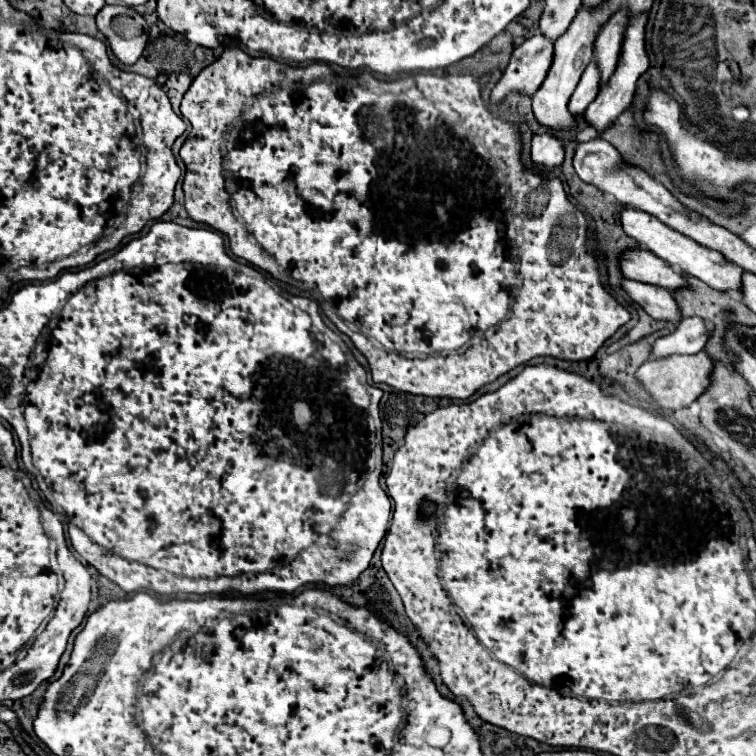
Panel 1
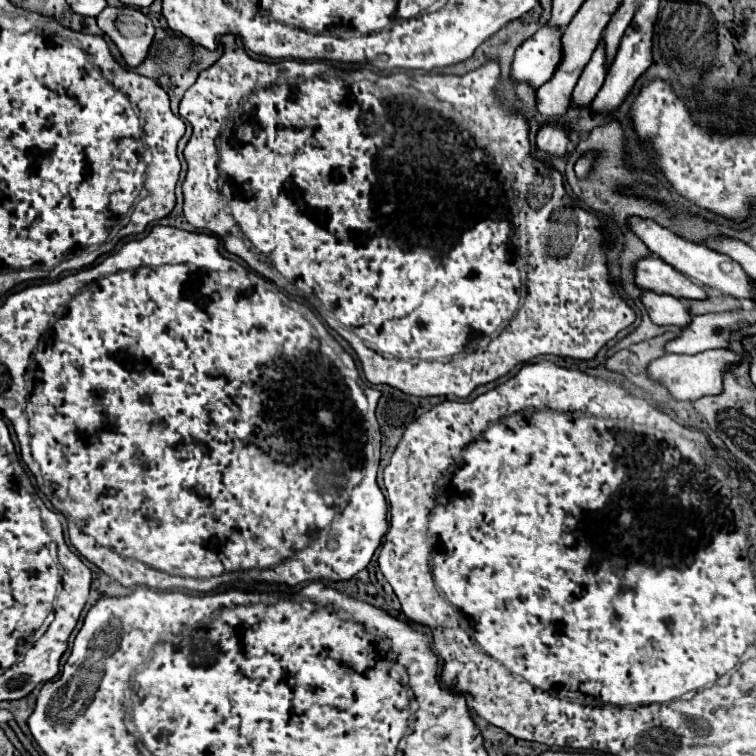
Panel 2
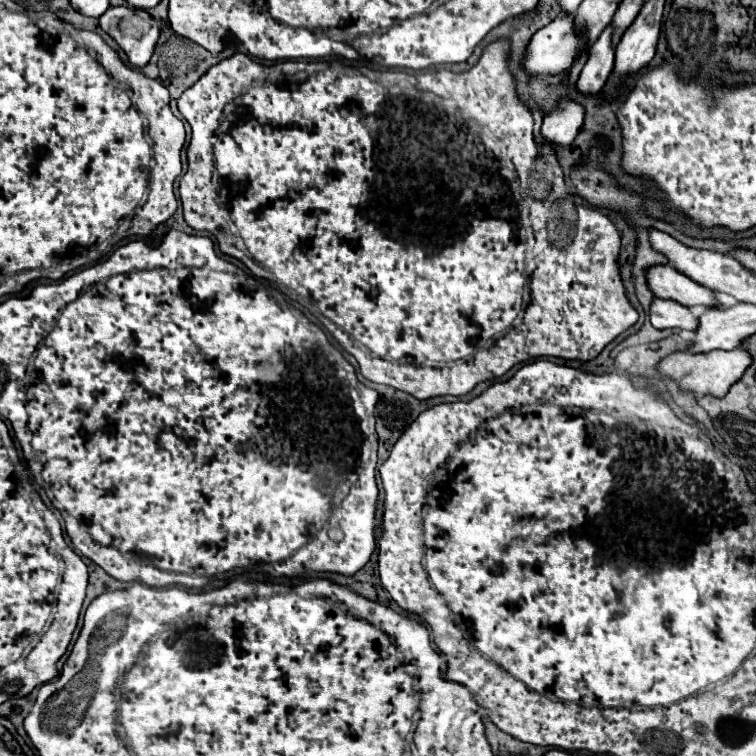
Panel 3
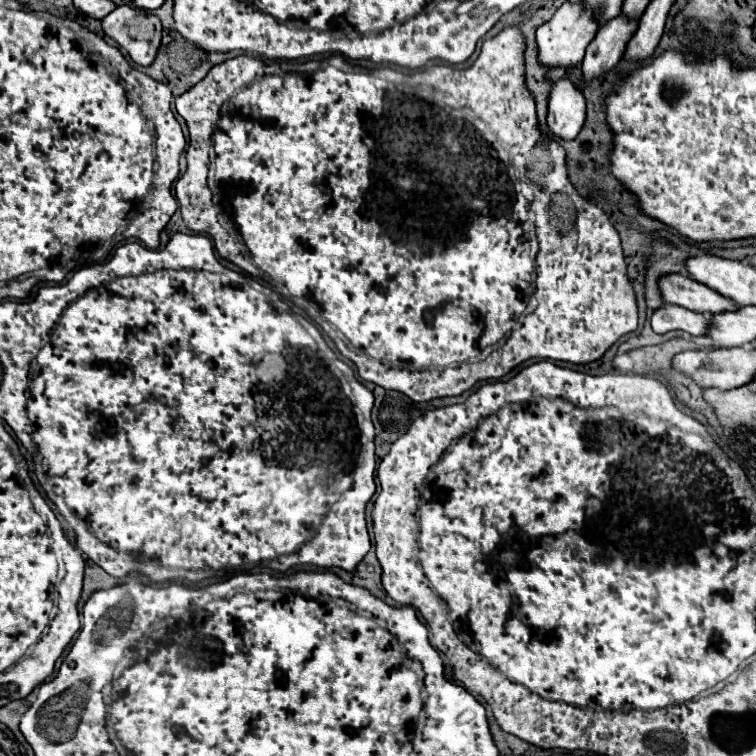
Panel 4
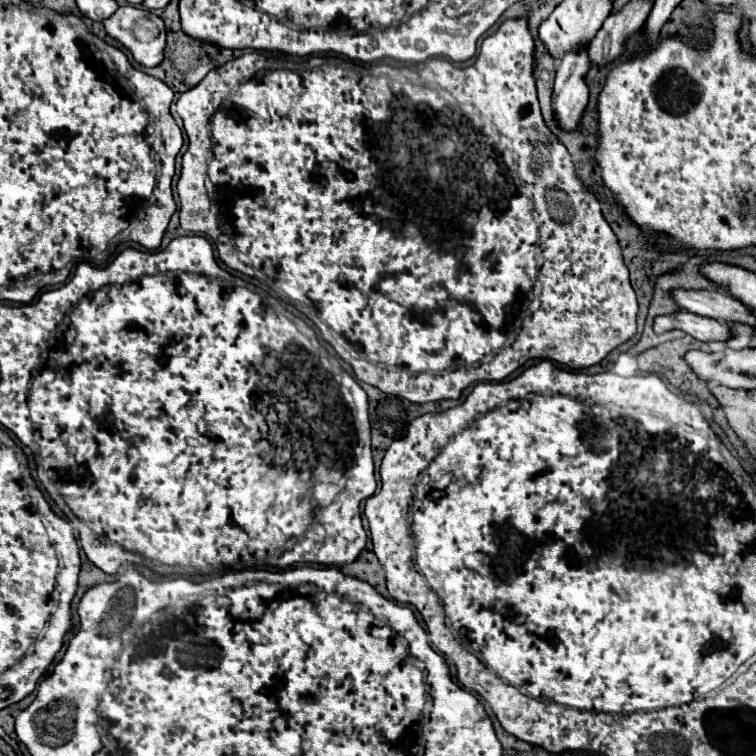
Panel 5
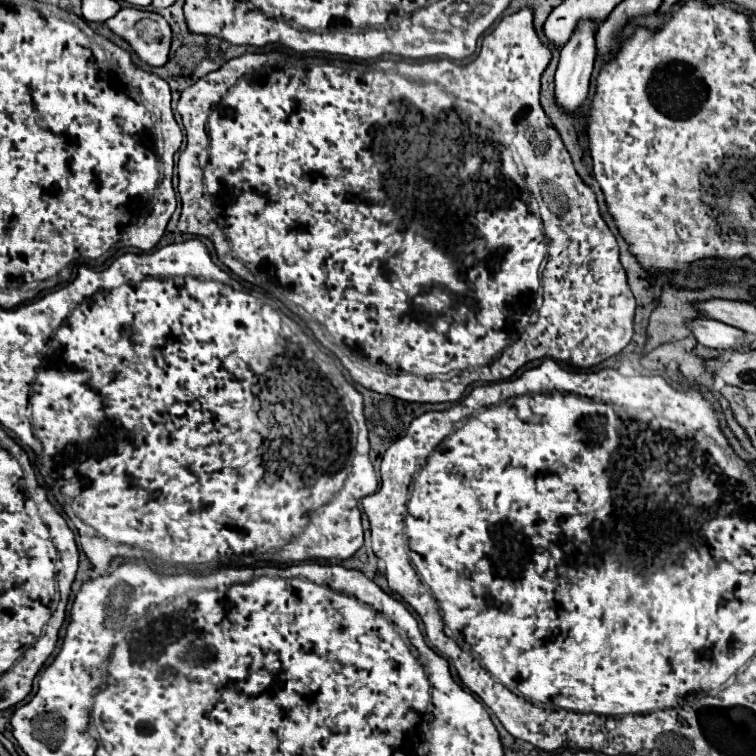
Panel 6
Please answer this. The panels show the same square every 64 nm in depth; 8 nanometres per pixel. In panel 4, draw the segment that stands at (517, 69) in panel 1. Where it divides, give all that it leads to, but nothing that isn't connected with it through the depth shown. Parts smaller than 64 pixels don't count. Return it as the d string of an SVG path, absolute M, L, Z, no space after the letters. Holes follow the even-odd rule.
M564 2L558 12L552 16L552 20L548 20L546 24L542 24L536 30L536 46L538 46L538 62L542 66L554 68L570 68L572 64L582 62L586 46L590 44L590 40L594 40L598 32L598 24L594 20L594 16L590 12L584 12L582 4L570 4Z

